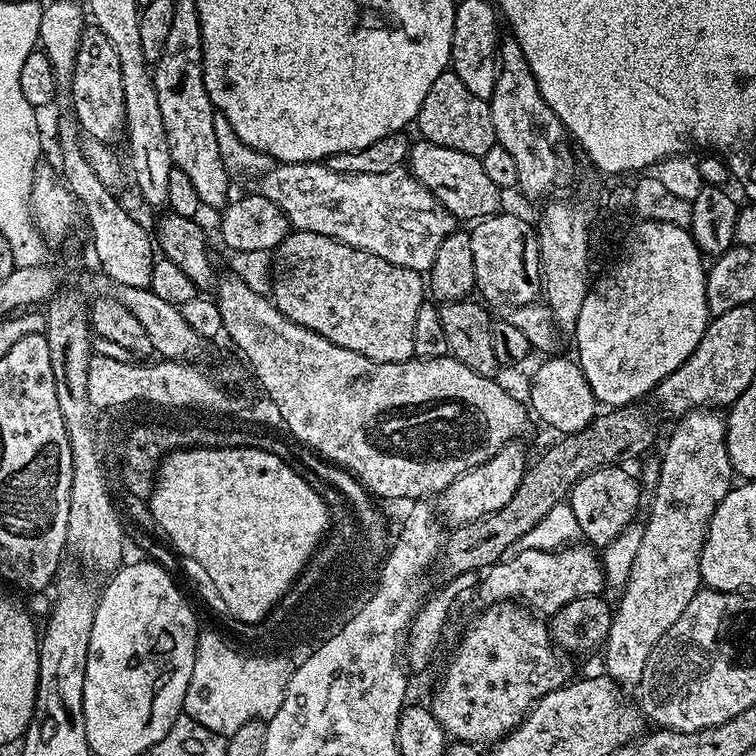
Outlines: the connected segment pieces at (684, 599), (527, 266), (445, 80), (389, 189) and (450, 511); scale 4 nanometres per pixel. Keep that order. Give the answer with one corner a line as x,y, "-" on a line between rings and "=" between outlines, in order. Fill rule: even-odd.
698,408
687,412
675,421
676,429
668,436
668,445
664,448
664,456
659,457
660,473
652,496
652,509
648,512
648,520
643,521
644,533
642,546
638,546
638,554
634,554
634,566
630,568
630,578
619,593
620,601
615,601
608,639
602,645
604,652
603,671
621,686
639,685
642,670
646,670
646,662
658,646
662,634
682,618
682,610
690,606
690,598
701,591
700,555
704,539
708,533
708,523
718,510
722,498
734,487
734,473
730,454
726,450
726,430
728,425
719,411
=
504,215
488,216
471,229
470,251
474,254
476,292
492,306
528,304
540,296
538,232
522,217
=
451,70
443,72
434,81
434,86
430,86
414,124
420,127
419,135
423,139
438,146
450,146
450,150
462,150
462,154
481,157
486,150
490,150
490,146
497,144
491,103
478,98
478,94
470,94
462,78
458,78
=
277,163
262,177
259,177
259,195
270,198
278,210
288,220
293,229
302,232
313,232
341,240
355,248
366,250
378,258
386,258
386,262
409,268
421,274
427,273
434,262
434,254
438,246
442,246
442,238
457,231
458,221
412,177
407,167
386,170
382,174
346,174
330,170
327,163
281,164
=
511,442
502,446
494,458
482,462
474,470
459,476
450,486
439,493
439,507
442,509
442,516
449,525
457,526
474,522
484,516
492,515
514,497
518,490
519,483
522,482
523,474
530,465
530,456
524,453
524,448
520,442

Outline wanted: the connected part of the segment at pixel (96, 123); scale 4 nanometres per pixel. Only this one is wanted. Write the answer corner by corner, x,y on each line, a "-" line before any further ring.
85,27
82,42
78,46
78,58
72,75
72,108
76,123
84,136
98,138
111,145
125,135
124,99
122,98
122,70
118,66
118,53
110,46
110,38
100,28

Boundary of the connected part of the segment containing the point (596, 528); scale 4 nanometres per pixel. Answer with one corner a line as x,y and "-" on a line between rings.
624,466
596,469
581,477
571,488
570,503
574,518
578,518
580,535
589,545
608,544
624,527
637,519
636,511
640,508
642,488
637,477
633,473
631,476
626,469

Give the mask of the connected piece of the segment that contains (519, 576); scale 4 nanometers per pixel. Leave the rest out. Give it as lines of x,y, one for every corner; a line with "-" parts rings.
577,542
565,546
555,552
550,550
522,550
522,554
514,554
500,560
483,573
484,581
480,584
480,596
485,605
501,602
519,602
541,618
551,618
566,602
574,602
574,598
583,596
598,596
605,591
604,565
601,557
592,552
591,547

